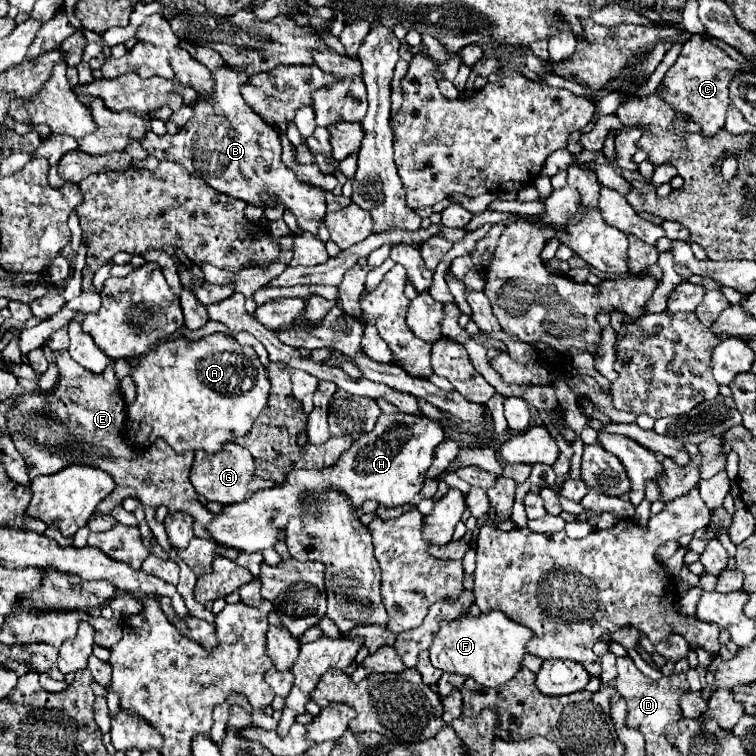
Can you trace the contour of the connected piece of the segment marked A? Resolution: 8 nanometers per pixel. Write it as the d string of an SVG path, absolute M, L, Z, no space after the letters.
M212 334L210 340L188 340L176 338L152 348L140 364L132 370L136 382L136 400L128 404L128 420L138 424L148 424L156 438L166 440L176 452L204 450L208 454L220 452L228 440L244 436L262 408L268 402L270 382L266 378L266 368L260 364L256 352L248 346L240 346L224 334Z

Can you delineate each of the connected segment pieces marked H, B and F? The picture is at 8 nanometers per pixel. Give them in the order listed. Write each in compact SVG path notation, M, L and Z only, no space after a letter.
M378 398L376 404L380 406L382 414L374 430L354 440L350 450L346 450L334 466L322 470L292 470L286 474L282 484L268 490L258 490L244 502L228 504L224 512L208 524L214 540L222 546L232 546L242 552L262 552L266 548L276 548L290 518L304 516L304 508L312 504L310 496L328 490L344 494L350 500L352 510L358 510L366 500L386 508L408 504L420 492L426 480L426 470L432 464L434 448L444 440L444 432L440 424L428 420L426 416L412 416L404 412L396 414L396 406L388 404L384 398Z
M224 64L212 70L212 76L216 80L216 88L212 88L212 96L196 98L194 114L188 124L176 136L158 136L148 132L140 140L142 148L158 160L182 164L192 172L192 176L202 176L206 184L230 198L262 208L270 208L280 200L286 210L296 216L302 230L318 234L318 222L326 214L324 190L298 182L294 172L280 160L282 150L278 148L278 134L244 102L240 94L240 86L250 78L248 72L234 70Z
M498 610L480 614L478 618L466 614L462 620L452 620L440 626L430 646L430 660L442 672L462 674L474 678L486 688L496 688L506 684L520 668L526 656L526 644L534 638L534 632L526 626L512 622L506 614Z

